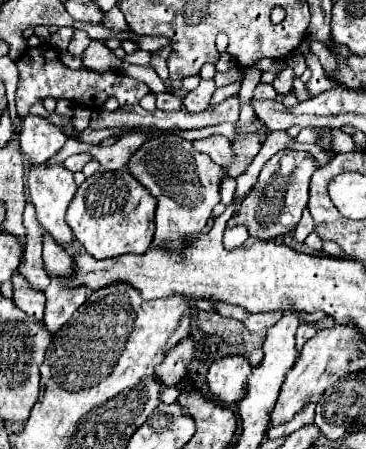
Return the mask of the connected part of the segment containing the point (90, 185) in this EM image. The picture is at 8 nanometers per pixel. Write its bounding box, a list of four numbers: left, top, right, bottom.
[66,171,156,259]

